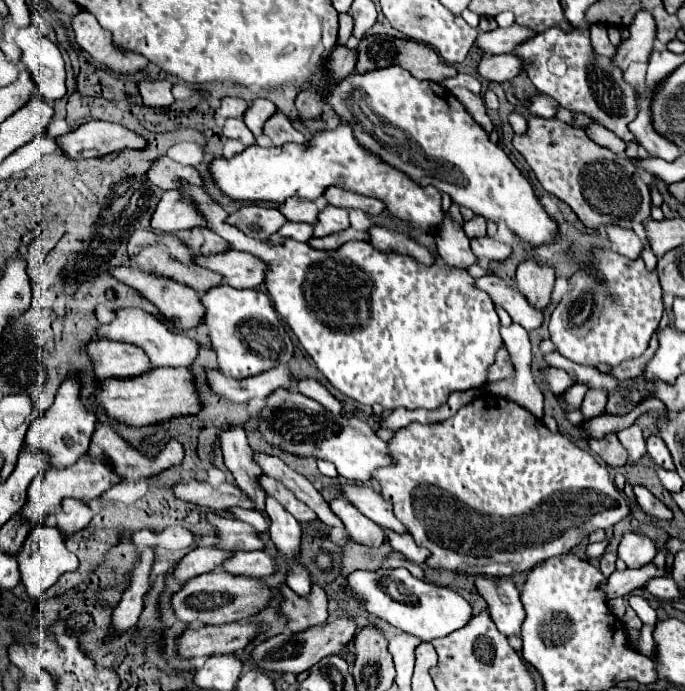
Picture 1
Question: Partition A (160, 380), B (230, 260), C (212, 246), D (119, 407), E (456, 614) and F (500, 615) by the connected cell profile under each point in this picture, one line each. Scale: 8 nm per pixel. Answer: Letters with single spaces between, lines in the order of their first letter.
A D
B
C
E
F

